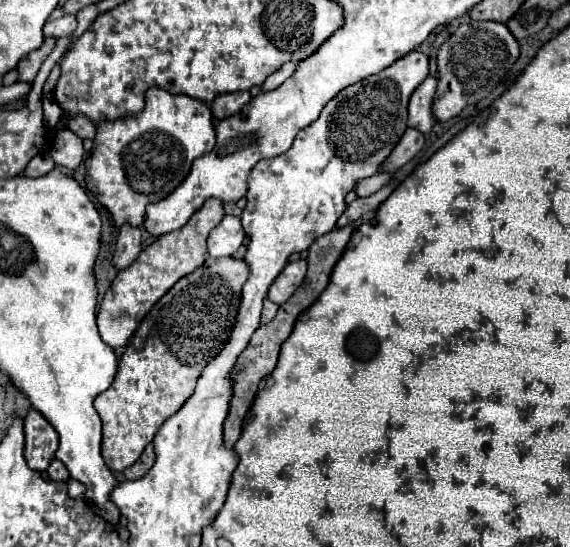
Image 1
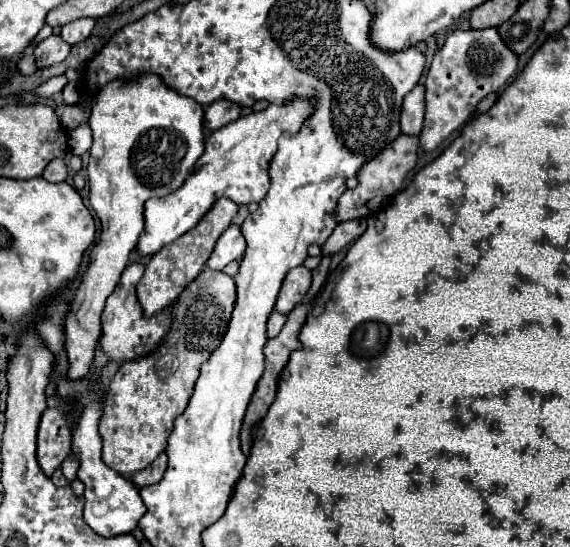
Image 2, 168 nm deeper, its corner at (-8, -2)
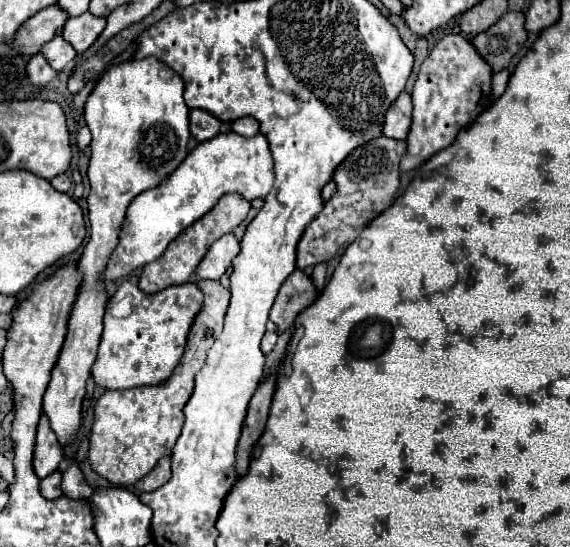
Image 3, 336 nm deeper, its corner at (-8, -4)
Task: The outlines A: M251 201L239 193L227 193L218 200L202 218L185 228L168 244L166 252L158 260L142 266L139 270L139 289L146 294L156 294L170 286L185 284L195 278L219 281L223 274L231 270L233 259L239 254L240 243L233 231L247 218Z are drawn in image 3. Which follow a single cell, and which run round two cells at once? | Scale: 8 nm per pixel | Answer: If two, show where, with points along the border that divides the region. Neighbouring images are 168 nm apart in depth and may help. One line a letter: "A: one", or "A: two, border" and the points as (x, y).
A: two, border (231, 233), (228, 232), (221, 235), (209, 247), (196, 265), (193, 273), (195, 277)

